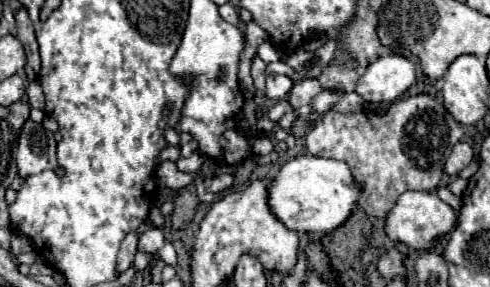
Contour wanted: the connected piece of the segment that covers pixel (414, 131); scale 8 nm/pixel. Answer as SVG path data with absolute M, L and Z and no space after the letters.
M417 94L393 102L387 112L363 116L363 112L325 112L307 134L307 150L313 156L335 158L349 164L361 184L359 208L385 220L397 196L407 190L431 192L439 186L451 148L463 138L459 122L449 116L443 102L429 94Z

